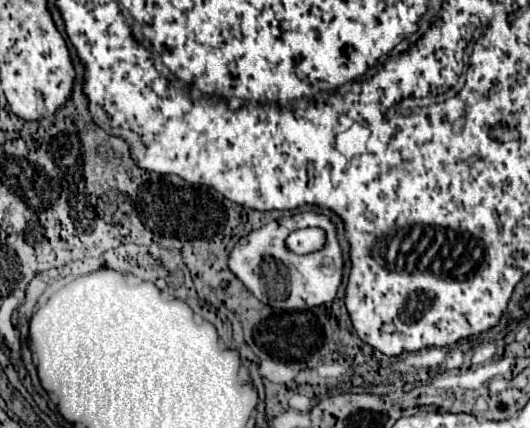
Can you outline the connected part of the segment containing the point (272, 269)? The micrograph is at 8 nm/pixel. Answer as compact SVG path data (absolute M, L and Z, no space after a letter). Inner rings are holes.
M317 211L295 213L289 217L279 217L261 229L243 237L229 255L229 269L243 281L243 285L263 303L275 309L309 309L335 299L337 289L343 279L343 253L337 241L335 223ZM305 227L321 227L327 233L327 247L309 255L295 255L285 247L285 237L291 231Z

